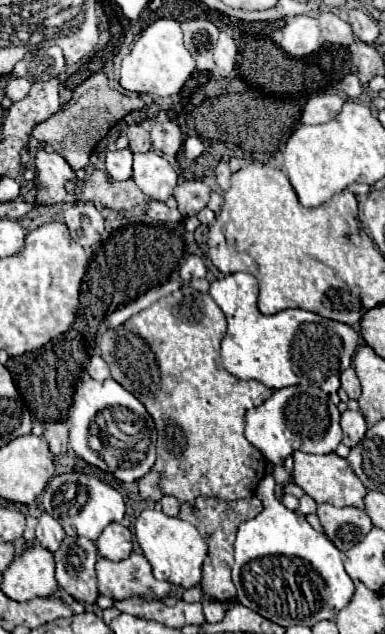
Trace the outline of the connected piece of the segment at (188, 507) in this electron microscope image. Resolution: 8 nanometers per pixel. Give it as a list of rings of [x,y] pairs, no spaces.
[[[200,497],[188,503],[182,503],[182,509],[178,517],[192,523],[202,539],[208,545],[208,556],[202,566],[202,591],[206,593],[206,597],[212,597],[216,601],[232,601],[236,597],[236,587],[230,579],[230,569],[234,563],[234,539],[236,539],[236,531],[238,525],[242,521],[248,521],[252,517],[256,517],[262,511],[262,502],[258,497],[248,497],[242,501],[218,501],[218,499],[208,499],[208,497]]]

